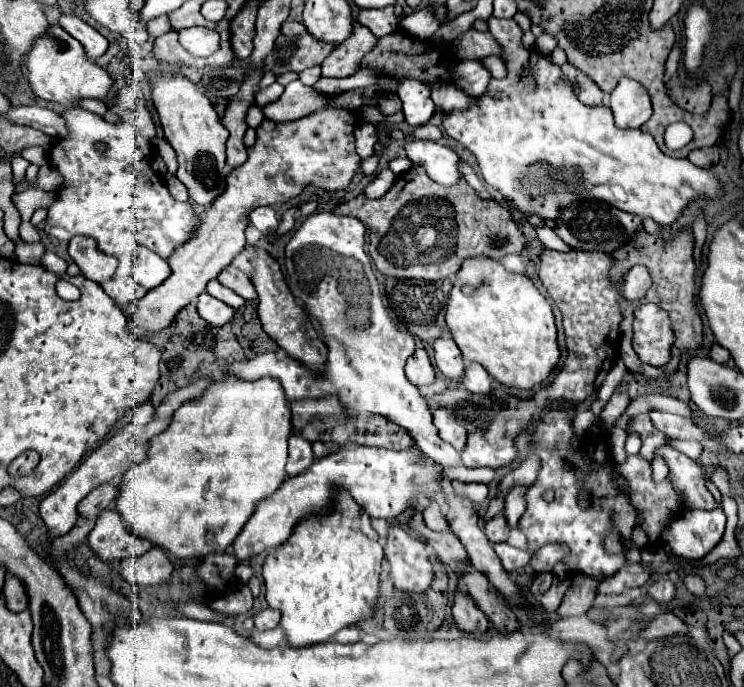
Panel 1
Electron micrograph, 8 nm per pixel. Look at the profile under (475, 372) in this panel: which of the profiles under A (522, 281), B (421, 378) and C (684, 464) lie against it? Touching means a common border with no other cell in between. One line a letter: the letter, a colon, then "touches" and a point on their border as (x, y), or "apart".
A: touches (482, 367)
B: apart
C: apart

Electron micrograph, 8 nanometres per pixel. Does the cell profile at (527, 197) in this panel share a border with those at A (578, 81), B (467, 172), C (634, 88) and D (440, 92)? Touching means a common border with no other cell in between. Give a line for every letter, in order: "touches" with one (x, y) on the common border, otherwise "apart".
A: touches (575, 92)
B: touches (483, 181)
C: touches (615, 123)
D: touches (461, 110)

